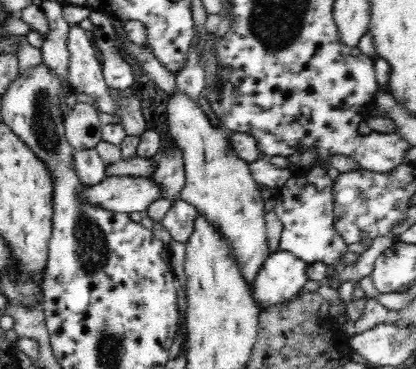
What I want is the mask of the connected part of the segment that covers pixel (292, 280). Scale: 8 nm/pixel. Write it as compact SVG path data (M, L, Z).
M288 251L272 254L251 283L252 298L260 310L270 309L292 299L309 279L309 265Z

